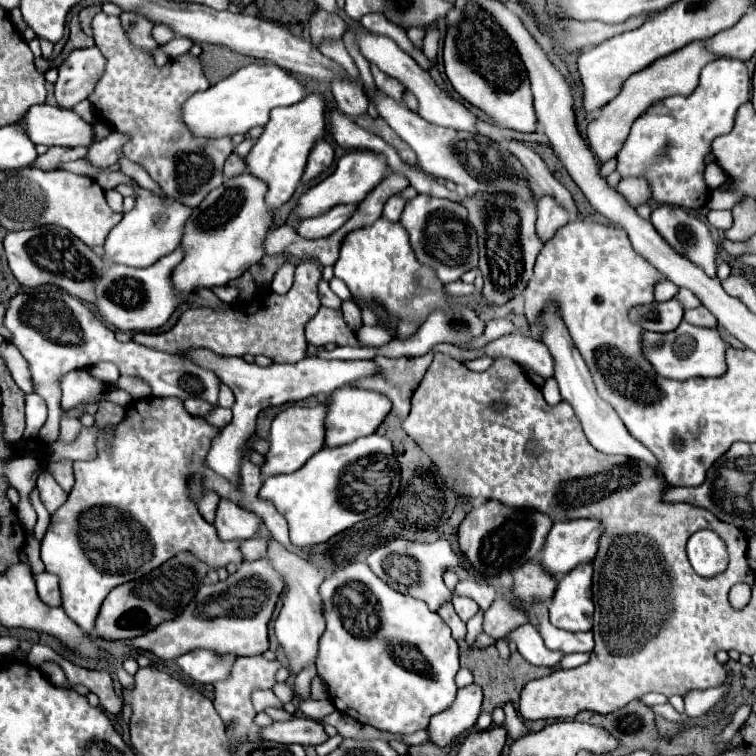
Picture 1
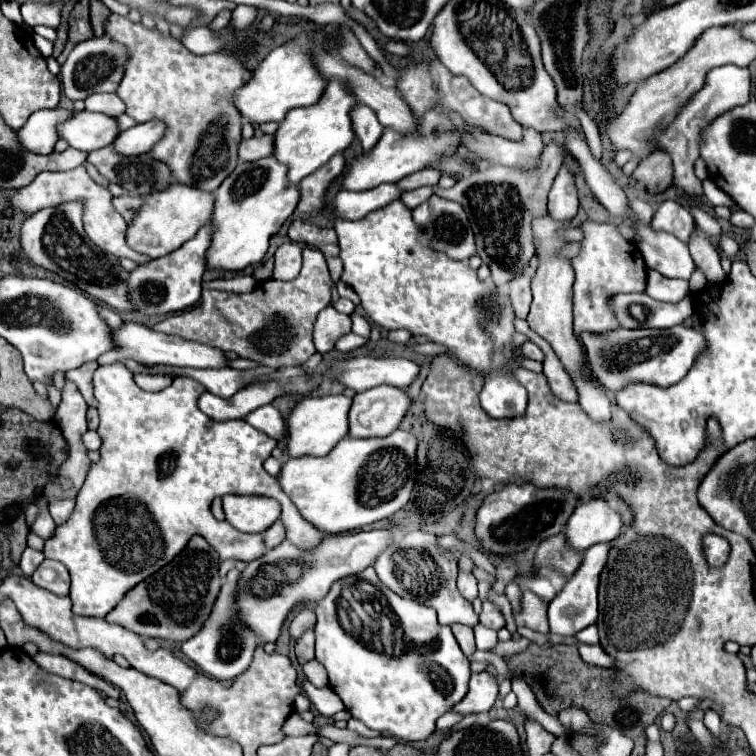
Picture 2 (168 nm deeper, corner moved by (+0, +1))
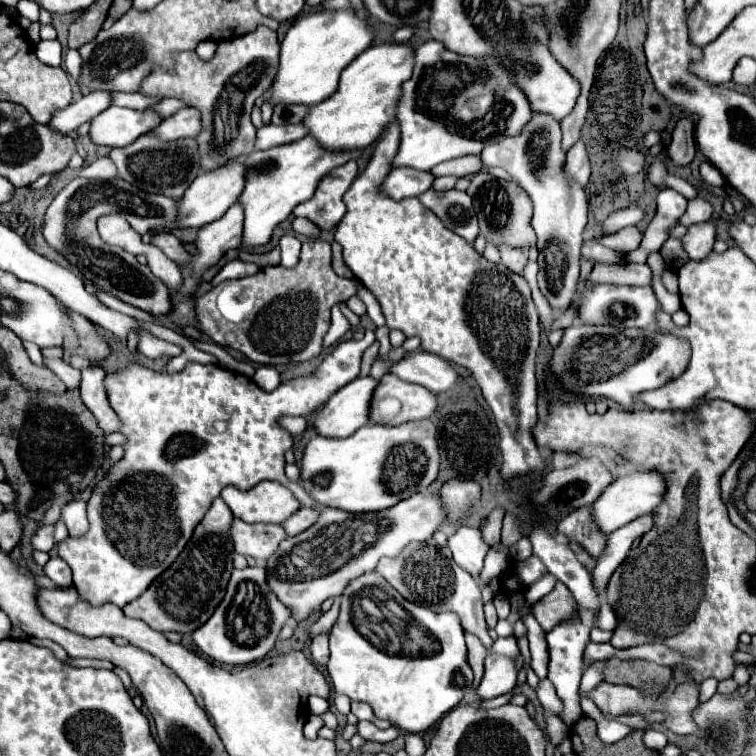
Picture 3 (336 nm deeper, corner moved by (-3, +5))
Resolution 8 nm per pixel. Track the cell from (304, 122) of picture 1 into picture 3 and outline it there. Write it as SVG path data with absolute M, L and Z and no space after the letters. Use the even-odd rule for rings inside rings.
M383 43L365 49L341 73L339 89L325 101L313 105L303 121L309 135L329 151L365 149L395 119L395 105L401 99L401 85L413 73L413 47L409 43Z

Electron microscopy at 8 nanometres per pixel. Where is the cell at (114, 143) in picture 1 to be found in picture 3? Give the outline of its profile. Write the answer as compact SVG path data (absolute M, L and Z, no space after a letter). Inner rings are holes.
M195 107L181 109L175 115L163 119L163 123L157 129L153 129L153 133L165 141L197 137L201 133L201 113Z

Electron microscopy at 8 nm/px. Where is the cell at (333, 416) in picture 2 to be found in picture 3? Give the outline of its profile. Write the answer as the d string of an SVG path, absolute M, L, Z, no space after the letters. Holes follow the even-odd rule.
M357 377L339 389L325 407L315 413L313 425L325 437L349 437L369 421L371 397L377 387L373 377Z

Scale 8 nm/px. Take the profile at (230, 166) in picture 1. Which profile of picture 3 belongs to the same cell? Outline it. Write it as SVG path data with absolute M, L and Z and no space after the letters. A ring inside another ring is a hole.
M263 125L257 131L257 149L271 149L277 145L287 145L297 139L303 139L309 131L305 131L305 125Z

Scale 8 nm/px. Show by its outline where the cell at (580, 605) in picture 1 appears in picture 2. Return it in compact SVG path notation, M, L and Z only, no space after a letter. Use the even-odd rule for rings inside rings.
M600 543L590 547L584 553L584 559L578 567L578 571L568 579L568 583L564 585L564 589L548 603L548 623L550 623L550 633L556 635L564 635L564 637L572 637L574 633L582 631L588 625L594 625L598 619L598 603L596 603L596 593L598 593L598 579L600 579L600 571L606 563L610 545Z

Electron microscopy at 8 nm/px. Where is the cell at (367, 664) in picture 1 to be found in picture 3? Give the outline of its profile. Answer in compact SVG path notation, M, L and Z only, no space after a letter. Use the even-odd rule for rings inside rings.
M377 571L357 577L345 589L341 613L329 637L331 657L327 671L331 685L337 693L347 695L351 701L369 703L377 717L391 719L399 729L407 733L421 733L435 725L447 711L455 709L461 703L465 691L471 689L473 671L467 661L461 621L453 613L433 613L425 607L417 607L415 603L405 601L397 591L389 591L389 595L393 595L393 599L397 599L397 603L401 603L401 607L405 607L417 623L437 635L437 639L441 641L441 653L419 659L385 655L383 651L369 647L369 643L365 643L365 639L361 639L361 635L353 631L353 623L349 623L349 599L353 599L353 591L357 591L357 587L369 587L369 583L373 583L373 587L385 587L385 591L389 591L389 583Z

